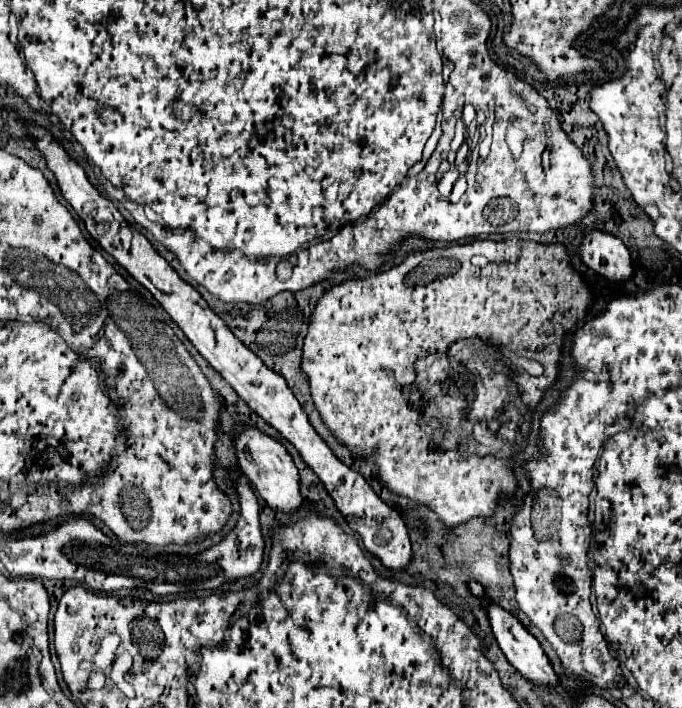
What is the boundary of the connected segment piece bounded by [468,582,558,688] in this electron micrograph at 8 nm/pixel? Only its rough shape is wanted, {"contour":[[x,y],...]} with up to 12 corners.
{"contour":[[484,588],[482,600],[492,634],[504,656],[526,680],[558,684],[540,642],[514,614],[486,602]]}

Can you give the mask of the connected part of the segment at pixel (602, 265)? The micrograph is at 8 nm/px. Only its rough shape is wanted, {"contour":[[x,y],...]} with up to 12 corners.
{"contour":[[602,230],[582,238],[578,256],[612,282],[634,274],[624,242]]}

